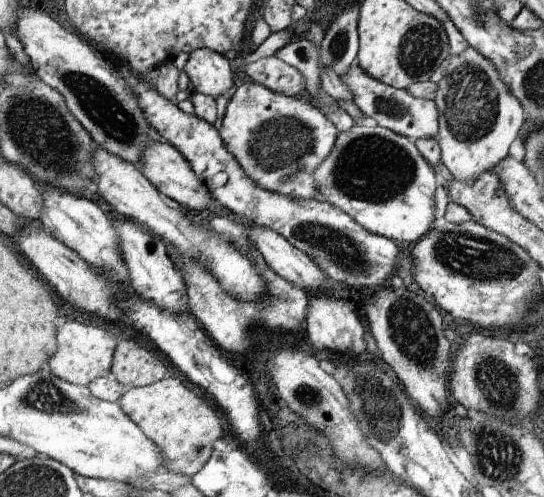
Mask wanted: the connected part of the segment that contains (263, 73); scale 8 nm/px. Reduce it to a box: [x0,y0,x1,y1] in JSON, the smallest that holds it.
[245,55,307,97]

